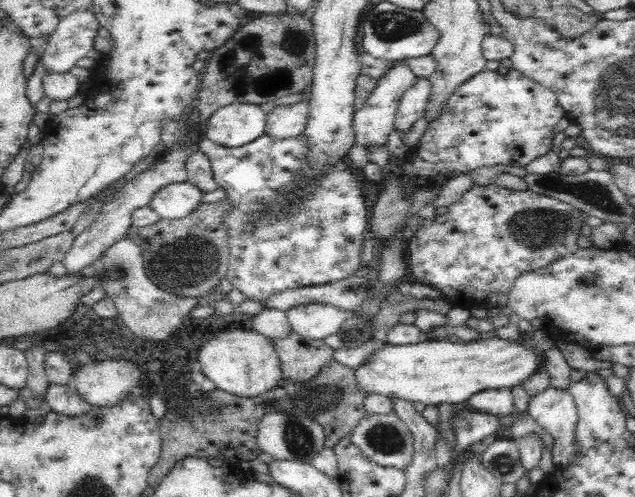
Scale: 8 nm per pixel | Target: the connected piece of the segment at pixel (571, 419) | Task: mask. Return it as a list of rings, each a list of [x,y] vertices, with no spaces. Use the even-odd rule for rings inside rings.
[[[550,386],[529,398],[527,412],[553,438],[551,450],[556,466],[562,468],[576,456],[574,428],[578,420],[575,400],[566,389]]]

